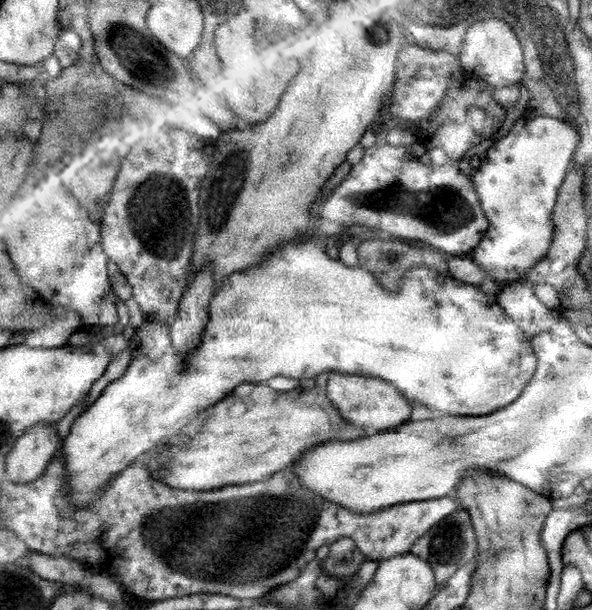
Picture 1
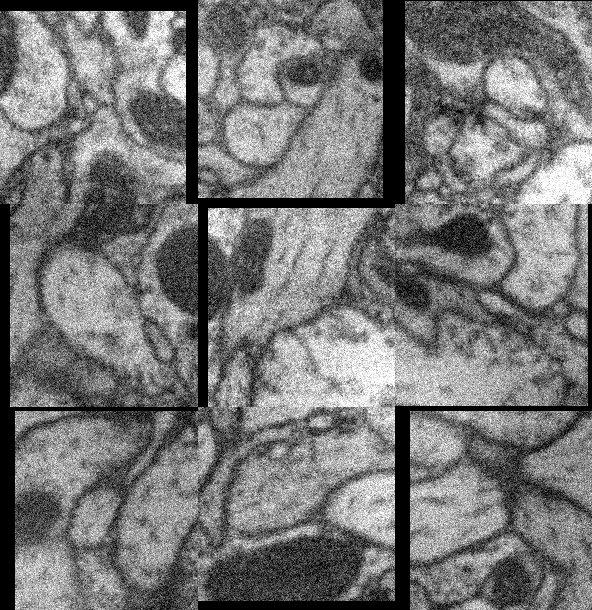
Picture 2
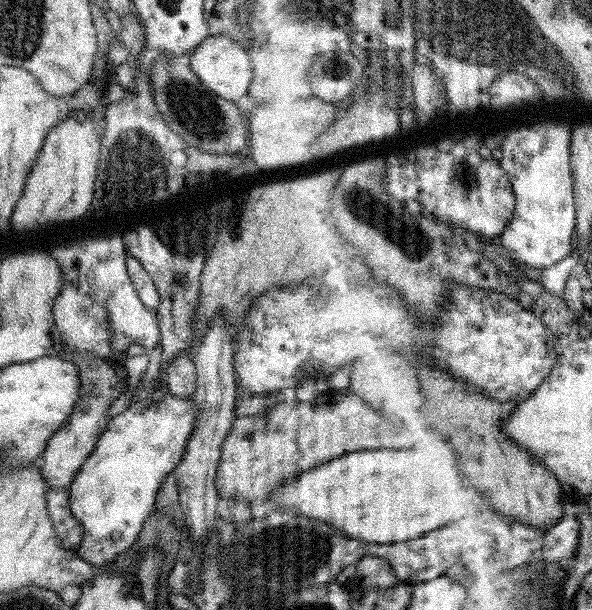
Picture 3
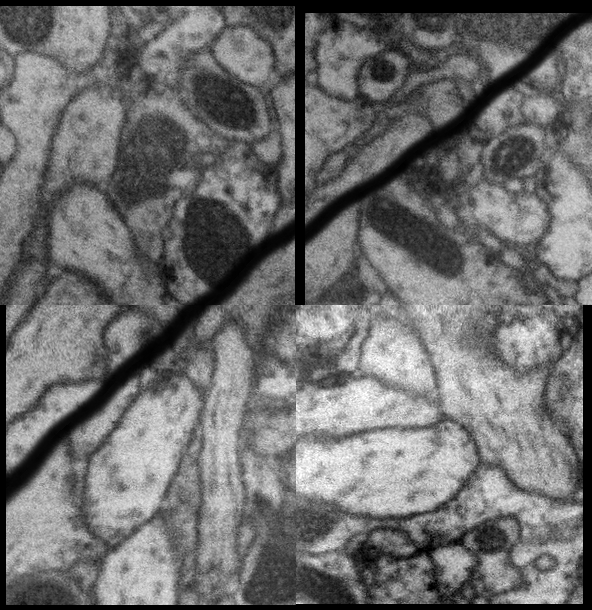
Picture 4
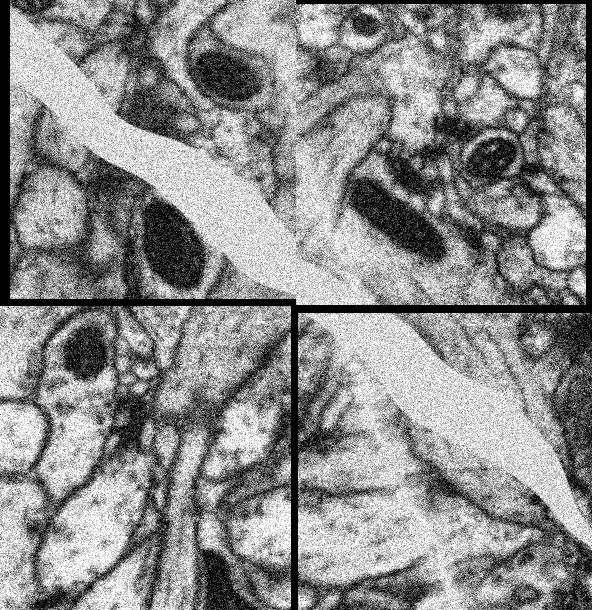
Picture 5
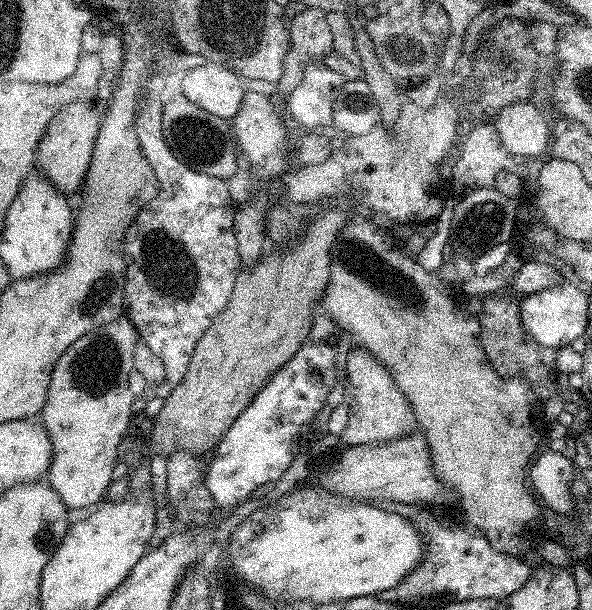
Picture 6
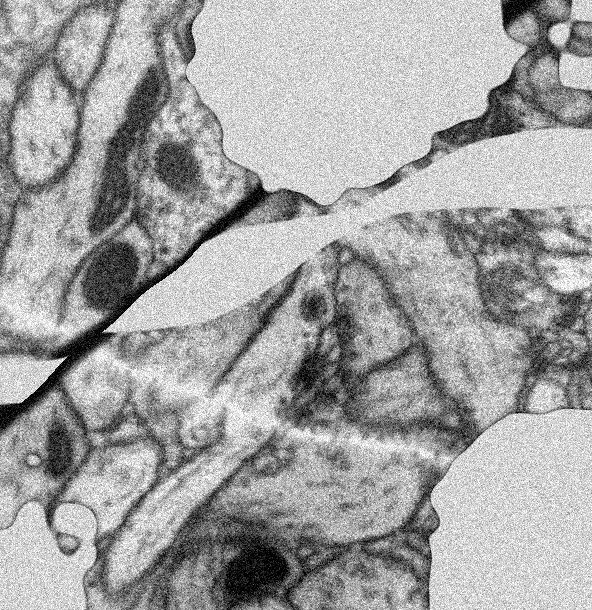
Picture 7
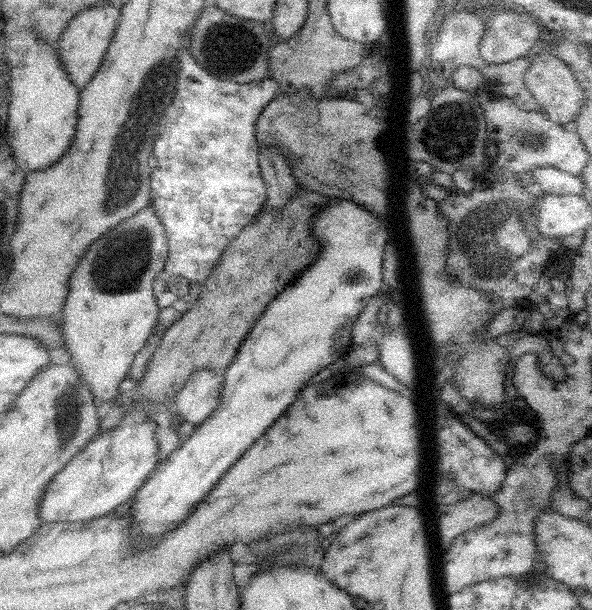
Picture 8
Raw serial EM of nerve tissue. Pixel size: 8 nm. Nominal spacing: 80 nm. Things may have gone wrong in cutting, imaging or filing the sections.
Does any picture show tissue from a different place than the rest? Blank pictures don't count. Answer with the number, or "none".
none

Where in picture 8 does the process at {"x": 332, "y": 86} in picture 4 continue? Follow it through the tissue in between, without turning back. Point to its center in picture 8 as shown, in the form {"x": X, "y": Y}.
{"x": 357, "y": 11}

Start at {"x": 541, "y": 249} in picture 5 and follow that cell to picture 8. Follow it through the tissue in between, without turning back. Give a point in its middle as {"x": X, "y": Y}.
{"x": 560, "y": 217}

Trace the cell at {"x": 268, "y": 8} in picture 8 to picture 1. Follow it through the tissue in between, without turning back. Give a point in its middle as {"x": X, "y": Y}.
{"x": 178, "y": 21}

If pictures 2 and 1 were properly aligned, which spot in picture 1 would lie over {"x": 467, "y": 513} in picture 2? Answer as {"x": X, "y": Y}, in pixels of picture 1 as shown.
{"x": 408, "y": 471}

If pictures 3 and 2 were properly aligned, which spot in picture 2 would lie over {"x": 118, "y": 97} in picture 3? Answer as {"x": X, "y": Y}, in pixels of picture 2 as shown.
{"x": 91, "y": 120}

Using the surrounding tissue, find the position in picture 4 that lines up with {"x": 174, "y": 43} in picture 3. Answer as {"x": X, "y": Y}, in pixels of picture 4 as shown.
{"x": 194, "y": 30}

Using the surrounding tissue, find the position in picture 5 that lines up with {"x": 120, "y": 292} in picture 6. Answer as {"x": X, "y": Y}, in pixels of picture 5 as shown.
{"x": 126, "y": 263}

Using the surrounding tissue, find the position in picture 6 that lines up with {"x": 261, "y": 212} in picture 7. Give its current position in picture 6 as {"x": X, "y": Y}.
{"x": 277, "y": 334}

